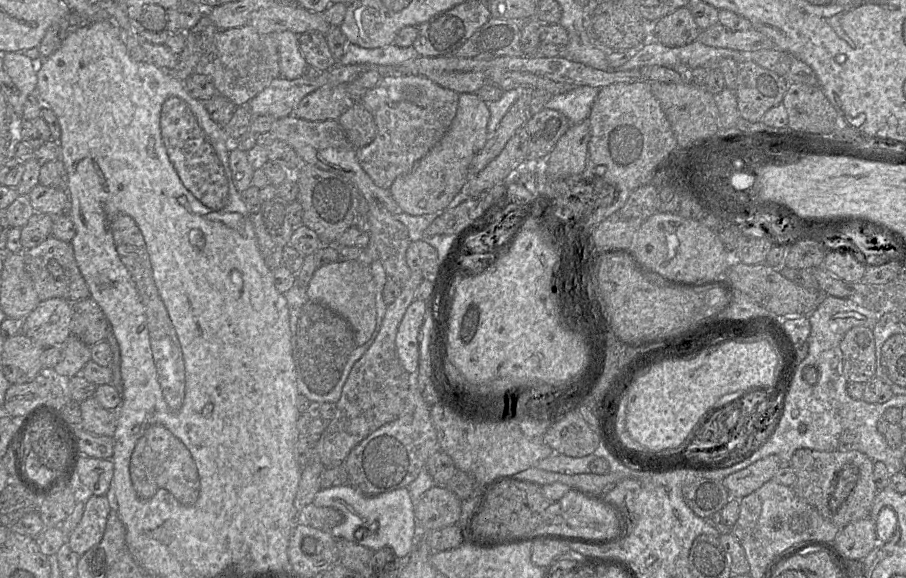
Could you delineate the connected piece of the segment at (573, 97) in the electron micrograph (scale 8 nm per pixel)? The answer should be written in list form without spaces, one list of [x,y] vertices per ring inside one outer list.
[[[586,85],[575,86],[565,93],[552,95],[543,109],[562,112],[572,125],[579,124],[587,119],[599,90]]]

